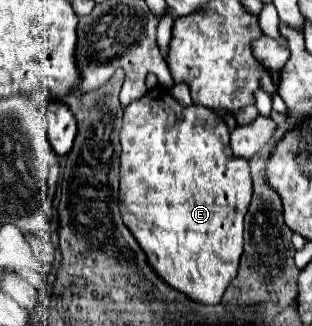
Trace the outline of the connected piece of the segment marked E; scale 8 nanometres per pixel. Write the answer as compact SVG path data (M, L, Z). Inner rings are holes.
M158 86L124 110L120 142L120 204L126 208L120 214L144 250L148 264L170 288L186 294L192 302L206 306L220 302L224 290L238 274L244 216L252 198L248 160L232 154L228 126L212 110L198 104L186 108Z

